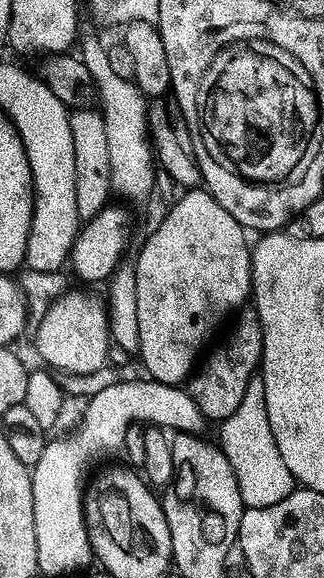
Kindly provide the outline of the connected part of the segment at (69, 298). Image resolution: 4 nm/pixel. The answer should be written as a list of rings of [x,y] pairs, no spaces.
[[[67,292],[59,296],[35,327],[36,351],[49,368],[70,374],[91,374],[107,364],[112,340],[106,304],[101,296]]]

